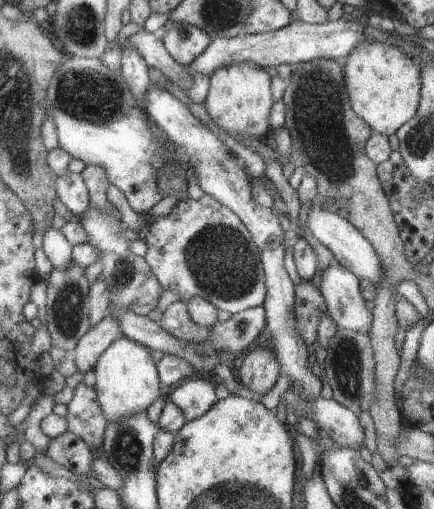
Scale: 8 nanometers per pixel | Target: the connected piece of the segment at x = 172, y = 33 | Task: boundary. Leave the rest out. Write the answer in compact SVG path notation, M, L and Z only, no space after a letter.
M168 21L159 33L160 42L165 46L168 54L181 65L186 66L194 60L212 38L197 26L182 21Z

